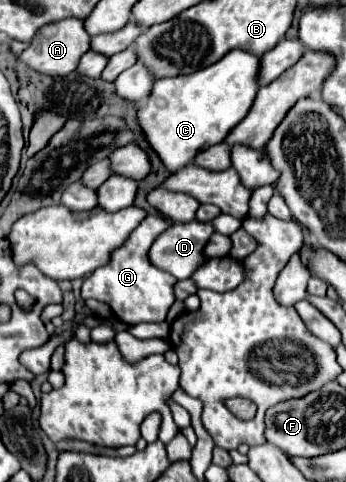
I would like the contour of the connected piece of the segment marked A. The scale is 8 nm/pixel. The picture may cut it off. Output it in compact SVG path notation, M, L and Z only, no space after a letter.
M71 17L71 19L63 19L63 21L57 21L57 23L51 23L43 29L39 29L39 35L35 35L29 49L25 49L17 57L19 57L19 61L27 63L31 69L55 77L55 75L69 75L71 71L75 71L79 65L79 59L89 49L91 49L91 37L85 31L83 19Z

